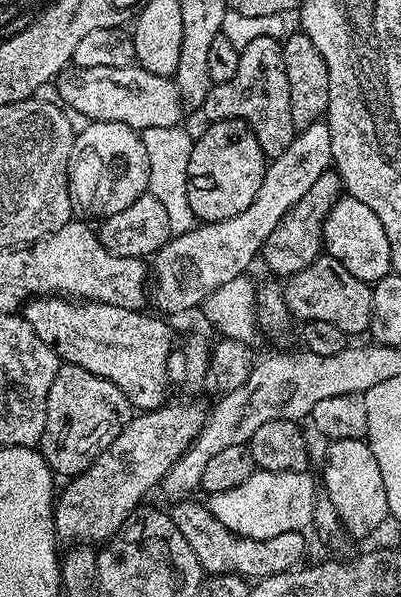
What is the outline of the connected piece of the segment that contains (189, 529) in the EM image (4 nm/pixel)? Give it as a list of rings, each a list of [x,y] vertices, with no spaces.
[[[183,500],[173,510],[175,527],[185,540],[189,540],[189,548],[197,552],[197,560],[201,568],[208,575],[212,574],[239,574],[248,580],[258,580],[283,574],[286,570],[294,570],[302,567],[307,554],[307,534],[294,530],[293,532],[281,532],[281,536],[269,540],[253,540],[242,538],[240,534],[233,533],[205,504],[199,506],[195,500]]]

